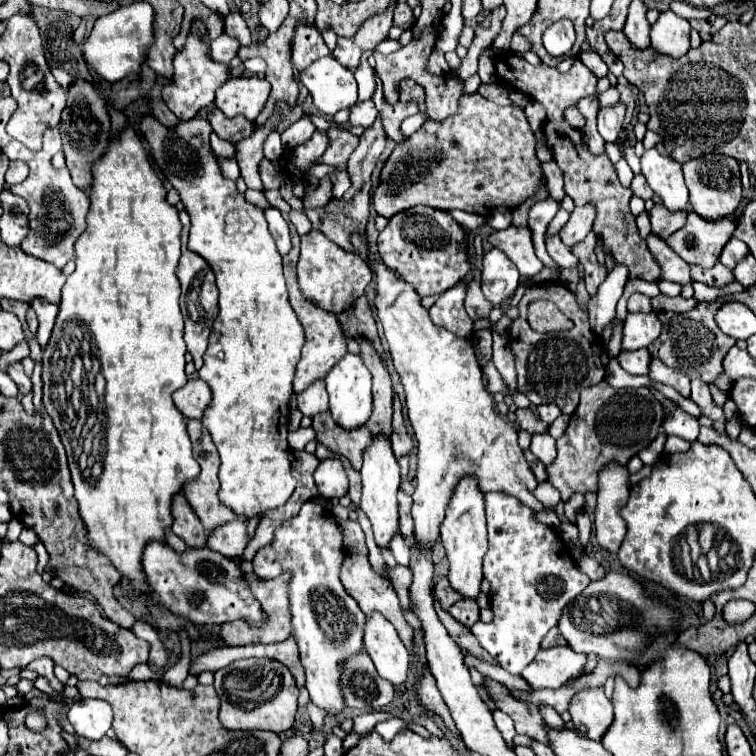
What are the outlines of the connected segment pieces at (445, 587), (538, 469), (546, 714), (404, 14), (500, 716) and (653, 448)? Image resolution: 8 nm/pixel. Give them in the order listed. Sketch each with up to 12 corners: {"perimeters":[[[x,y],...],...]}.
{"perimeters":[[[447,578],[435,584],[435,598],[441,602],[443,610],[449,610],[457,592],[453,592]],[[523,452],[537,482],[545,482],[545,466],[529,452]],[[539,706],[539,714],[549,726],[563,728],[561,716],[551,706]],[[395,10],[393,24],[411,28],[413,10]],[[493,710],[495,726],[506,744],[516,735],[513,720],[501,710]],[[661,432],[639,452],[643,464],[653,464],[663,452],[667,436]]]}

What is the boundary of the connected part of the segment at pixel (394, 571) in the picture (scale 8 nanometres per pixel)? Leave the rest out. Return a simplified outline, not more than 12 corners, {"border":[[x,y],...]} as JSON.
{"border":[[391,568],[391,584],[402,608],[411,611],[411,570]]}

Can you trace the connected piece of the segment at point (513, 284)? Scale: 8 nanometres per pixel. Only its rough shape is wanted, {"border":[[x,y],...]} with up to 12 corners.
{"border":[[497,248],[483,256],[483,294],[489,320],[517,290],[517,266]]}

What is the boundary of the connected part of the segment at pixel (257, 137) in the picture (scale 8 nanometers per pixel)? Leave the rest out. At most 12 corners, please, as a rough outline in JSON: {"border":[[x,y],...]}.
{"border":[[279,116],[255,128],[253,136],[235,144],[241,178],[251,190],[263,188],[259,162],[263,140]]}

